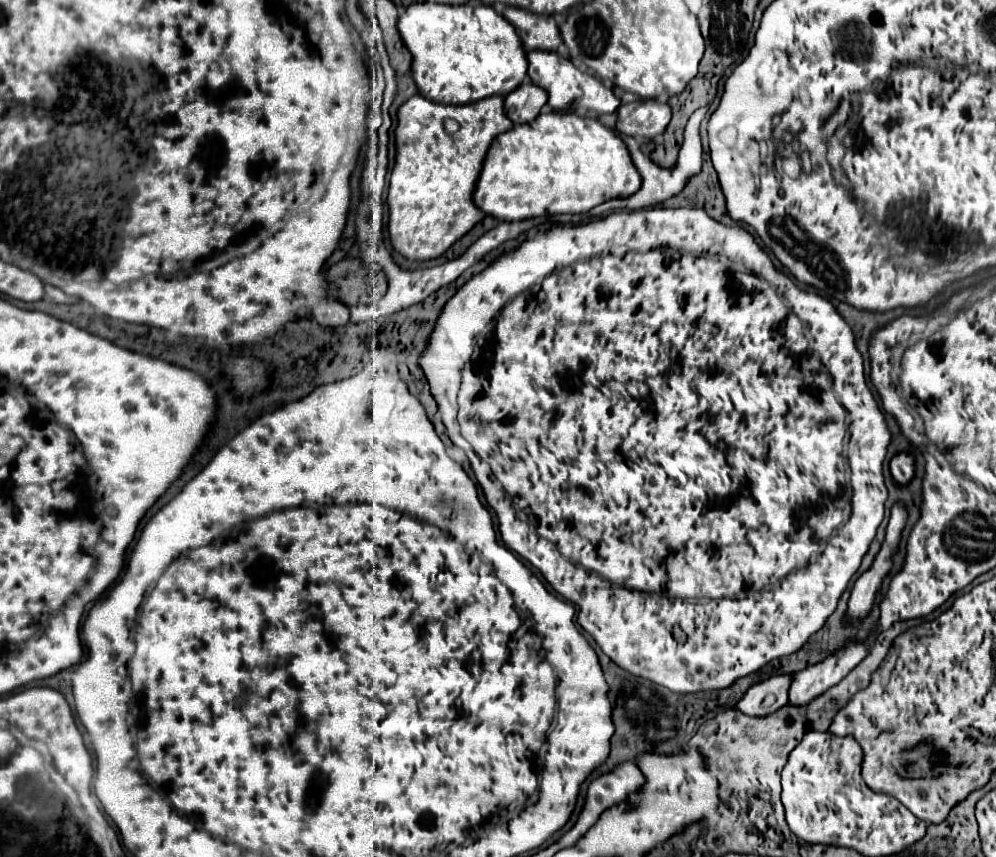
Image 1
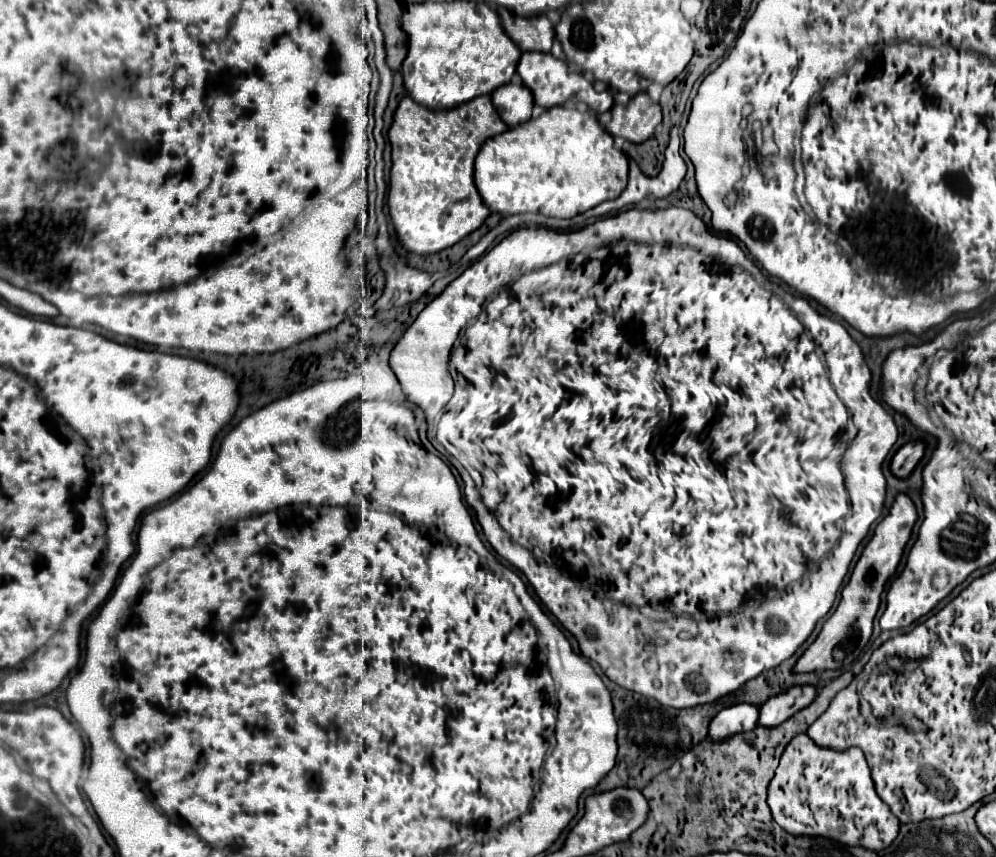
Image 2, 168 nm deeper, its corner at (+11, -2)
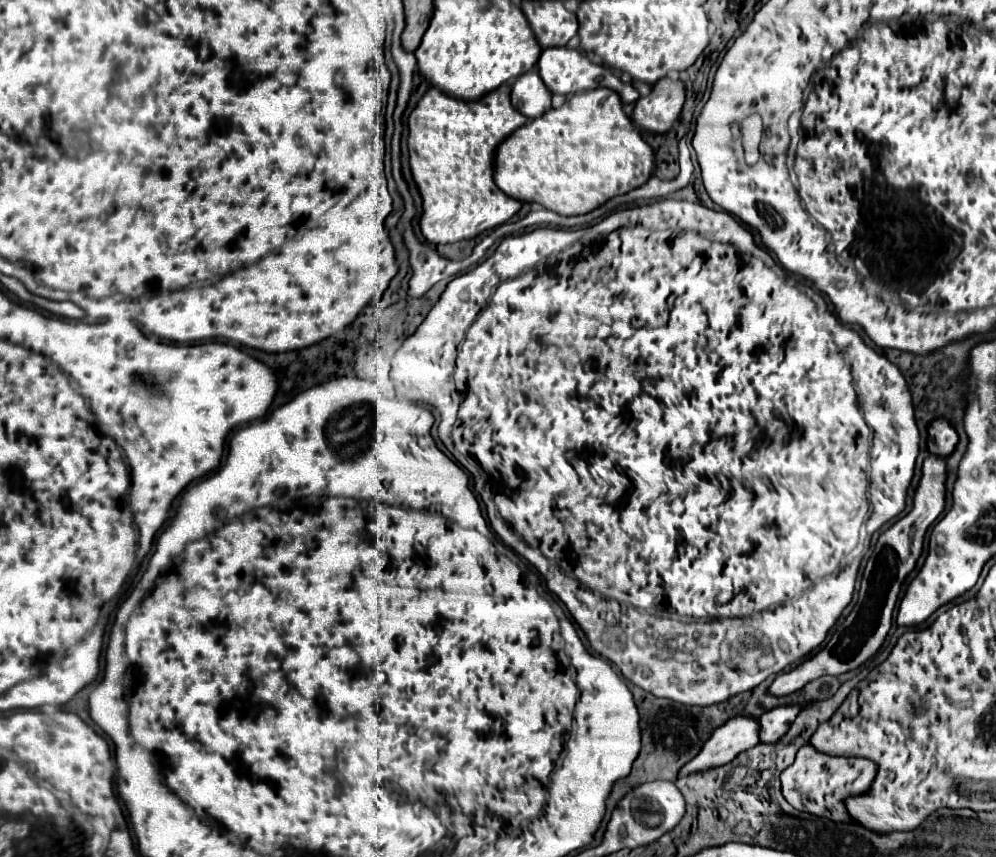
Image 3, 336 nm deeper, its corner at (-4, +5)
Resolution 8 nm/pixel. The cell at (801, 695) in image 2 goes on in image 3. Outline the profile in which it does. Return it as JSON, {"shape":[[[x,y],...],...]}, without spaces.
{"shape":[[[795,704],[779,706],[775,710],[765,712],[759,718],[759,742],[773,744],[779,738],[783,738],[797,714],[799,714],[799,706],[795,706]]]}

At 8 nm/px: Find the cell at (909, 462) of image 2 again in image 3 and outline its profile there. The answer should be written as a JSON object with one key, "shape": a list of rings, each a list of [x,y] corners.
{"shape":[[[937,418],[929,424],[929,440],[927,440],[927,448],[931,454],[939,454],[943,458],[951,456],[955,446],[959,442],[959,434],[953,428],[953,424],[945,418]]]}

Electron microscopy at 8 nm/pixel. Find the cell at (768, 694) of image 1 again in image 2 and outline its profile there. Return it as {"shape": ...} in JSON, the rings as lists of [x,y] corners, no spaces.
{"shape":[[[738,703],[722,709],[710,723],[710,735],[714,739],[722,739],[726,735],[734,735],[738,731],[750,731],[758,723],[758,705],[754,703]]]}

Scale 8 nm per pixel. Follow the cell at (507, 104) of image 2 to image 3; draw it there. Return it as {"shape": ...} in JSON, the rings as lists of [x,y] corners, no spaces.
{"shape":[[[535,70],[519,76],[511,88],[511,102],[527,118],[539,118],[551,110],[551,92]]]}

